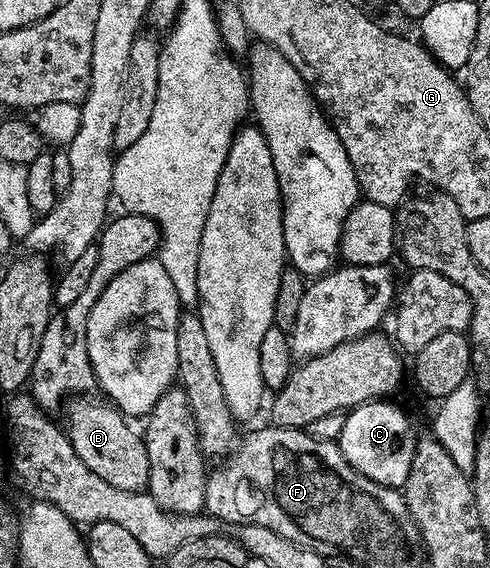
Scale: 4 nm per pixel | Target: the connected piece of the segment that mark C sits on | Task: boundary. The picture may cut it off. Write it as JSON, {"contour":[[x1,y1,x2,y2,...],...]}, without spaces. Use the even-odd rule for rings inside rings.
{"contour":[[392,401,363,403,347,412,347,416,338,442,340,451,348,458,350,465,375,483,403,485,412,468,416,451,411,417]]}

